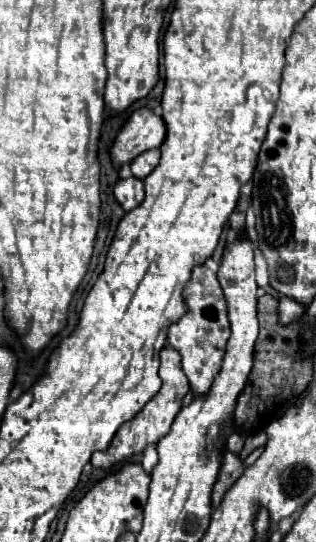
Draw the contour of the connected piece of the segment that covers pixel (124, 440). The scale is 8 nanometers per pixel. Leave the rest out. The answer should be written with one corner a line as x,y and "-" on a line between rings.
168,346
160,352
160,374
162,374
162,388
160,388
160,392
130,422
120,426
120,430
116,432
116,436
114,436
114,440
112,440
112,444
110,444
110,448
106,452
94,452
92,454
90,462
92,462
94,468
110,470
110,468
118,466
120,462
126,462
134,454
144,452
146,446
156,444
162,436
168,434
176,414
182,408
182,398
190,392
188,378
182,372
182,366
180,366
180,354
176,350
172,350
172,348
168,348

